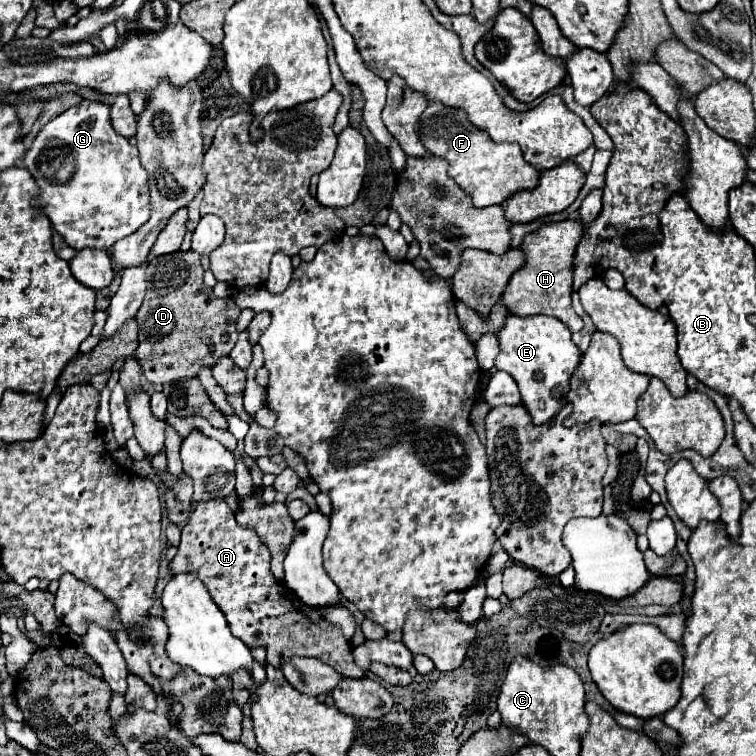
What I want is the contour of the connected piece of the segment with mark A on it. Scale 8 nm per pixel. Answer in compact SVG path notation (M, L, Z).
M222 498L208 500L208 502L196 502L194 512L190 514L188 524L182 528L182 540L178 546L176 556L170 560L170 572L196 572L202 580L202 584L208 588L212 600L216 606L224 612L228 626L236 638L240 638L250 648L262 646L268 654L268 664L274 668L280 668L282 662L286 662L292 656L310 656L318 658L324 664L336 668L336 672L344 674L346 678L362 678L364 670L360 670L352 662L352 650L348 646L348 640L342 636L340 628L332 626L322 618L322 614L313 607L304 605L293 593L284 587L284 582L278 582L270 572L270 550L260 542L254 530L246 530L238 526L234 512L228 508L228 504Z

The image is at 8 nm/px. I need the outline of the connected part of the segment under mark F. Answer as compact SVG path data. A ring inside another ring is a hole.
M430 102L416 122L416 134L430 154L448 160L448 176L454 178L454 182L478 208L502 204L516 190L534 188L538 182L538 170L522 158L520 146L492 142L484 130L468 122L462 110L446 108L440 102Z

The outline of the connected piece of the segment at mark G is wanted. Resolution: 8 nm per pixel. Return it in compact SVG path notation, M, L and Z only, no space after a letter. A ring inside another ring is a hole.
M82 100L64 114L50 120L34 138L32 148L24 156L26 168L40 186L38 206L50 218L54 230L64 236L74 250L104 248L108 250L116 240L136 232L150 218L148 174L138 160L138 148L128 138L116 134L110 122L110 106L98 100Z

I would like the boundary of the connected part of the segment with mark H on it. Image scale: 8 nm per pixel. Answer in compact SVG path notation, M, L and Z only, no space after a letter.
M560 220L560 222L546 222L538 230L526 234L522 240L522 252L526 264L512 274L510 282L506 284L500 300L508 314L516 316L532 316L532 314L548 314L562 320L570 332L582 330L582 320L576 316L570 304L572 296L572 258L574 250L582 238L582 226L576 220Z

